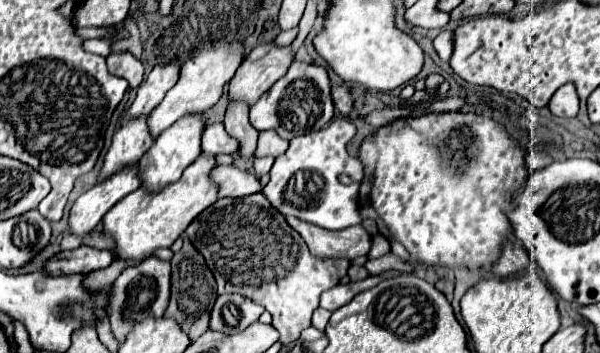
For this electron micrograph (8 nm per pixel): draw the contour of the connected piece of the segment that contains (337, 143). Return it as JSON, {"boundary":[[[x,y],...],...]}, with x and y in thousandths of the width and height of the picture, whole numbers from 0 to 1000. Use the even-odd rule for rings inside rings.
{"boundary":[[[565,331],[552,343],[542,371],[522,371],[485,394],[482,422],[458,450],[458,467],[448,490],[452,507],[438,535],[445,569],[472,609],[488,609],[502,626],[522,632],[548,654],[565,654],[602,635],[605,623],[598,603],[595,547],[605,501],[605,467],[595,445],[585,445],[575,428],[575,405],[588,382],[592,354],[582,337]],[[498,484],[505,490],[505,530],[502,541],[485,541],[478,524]],[[565,496],[582,496],[588,513],[582,524],[572,524],[565,513]]]}

